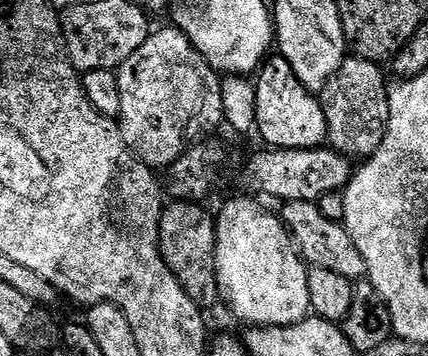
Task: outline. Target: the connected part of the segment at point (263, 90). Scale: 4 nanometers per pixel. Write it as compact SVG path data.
M270 55L257 70L255 91L256 133L275 149L316 149L327 140L322 102L296 79L292 67L280 55Z

